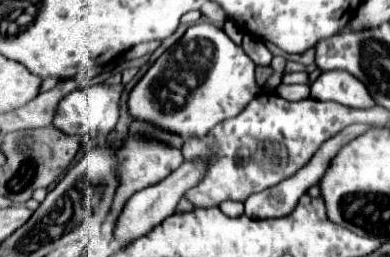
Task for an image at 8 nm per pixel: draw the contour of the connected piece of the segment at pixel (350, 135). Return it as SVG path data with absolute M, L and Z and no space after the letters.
M353 124L353 126L347 126L345 130L341 130L335 138L329 138L329 140L317 150L317 154L309 160L309 164L303 166L297 174L293 174L293 178L287 178L285 182L279 182L277 186L271 186L269 190L263 190L263 192L257 192L257 194L249 196L249 198L245 200L245 214L247 214L249 218L275 218L275 216L285 216L285 214L289 214L289 210L293 210L293 206L295 206L295 204L299 202L299 198L307 192L307 188L313 186L313 184L317 184L317 182L321 180L321 176L325 174L325 170L327 170L327 166L329 166L329 160L339 152L339 148L345 146L345 144L347 144L349 140L353 140L355 136L365 134L365 132L371 130L371 128L373 128L373 126Z

